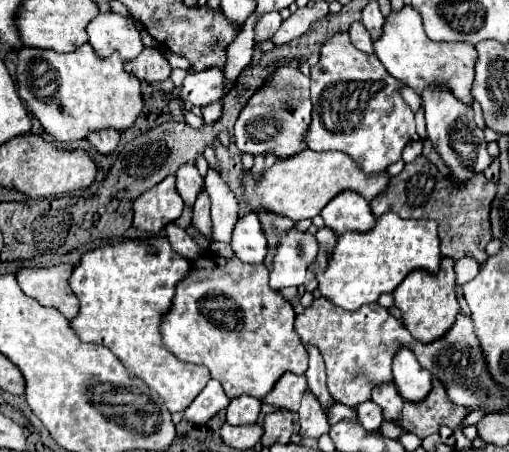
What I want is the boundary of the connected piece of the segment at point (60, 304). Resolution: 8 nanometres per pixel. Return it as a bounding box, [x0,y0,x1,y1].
[16,263,78,319]

